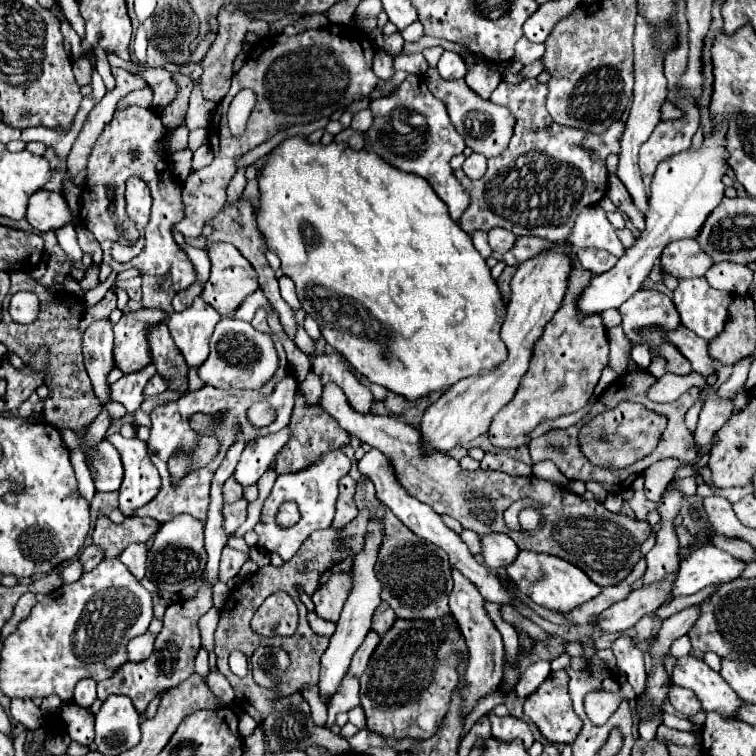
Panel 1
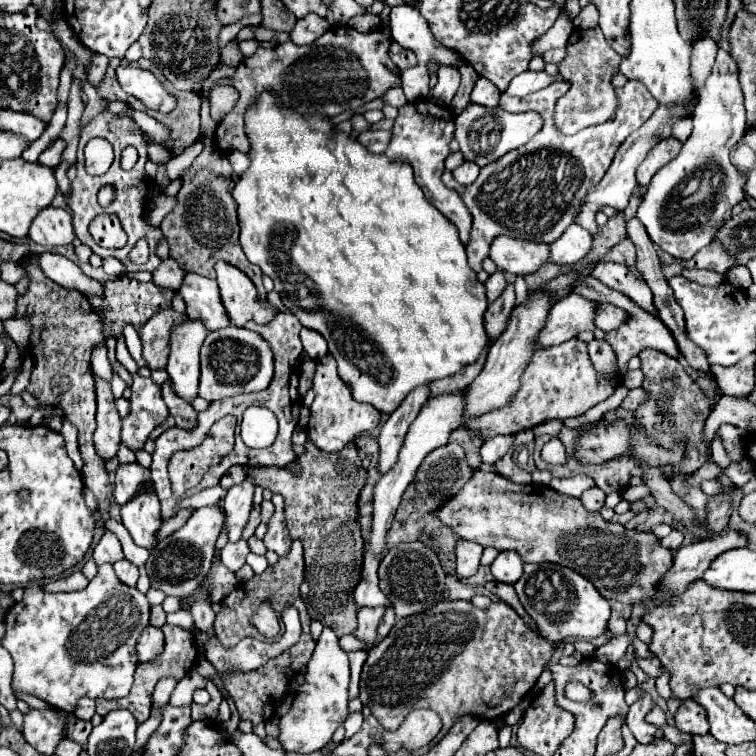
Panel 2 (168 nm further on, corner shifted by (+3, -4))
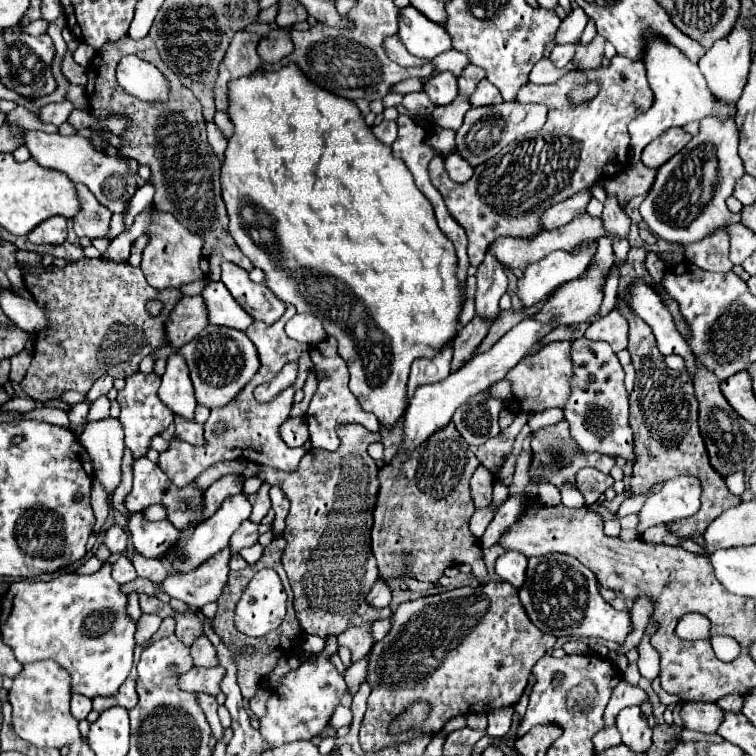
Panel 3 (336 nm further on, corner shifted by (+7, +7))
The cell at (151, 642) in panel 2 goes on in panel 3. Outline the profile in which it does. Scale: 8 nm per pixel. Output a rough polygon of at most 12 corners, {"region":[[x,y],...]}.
{"region":[[143,615],[137,621],[135,643],[145,643],[159,629],[159,615]]}

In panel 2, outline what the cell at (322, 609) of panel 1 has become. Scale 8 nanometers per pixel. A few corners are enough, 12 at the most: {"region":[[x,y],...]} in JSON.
{"region":[[323,628],[279,720],[287,752],[327,746],[347,718],[349,662]]}

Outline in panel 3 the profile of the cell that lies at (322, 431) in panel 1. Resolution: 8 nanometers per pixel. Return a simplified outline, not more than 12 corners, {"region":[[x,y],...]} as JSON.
{"region":[[339,425],[335,453],[259,479],[291,499],[283,567],[299,625],[389,617],[365,597],[381,441]]}

